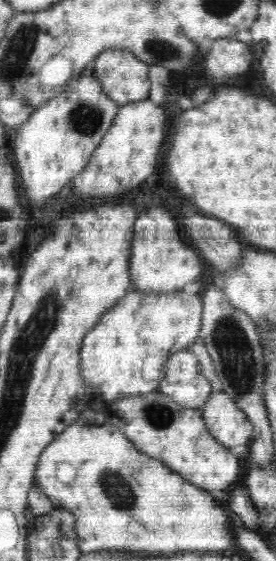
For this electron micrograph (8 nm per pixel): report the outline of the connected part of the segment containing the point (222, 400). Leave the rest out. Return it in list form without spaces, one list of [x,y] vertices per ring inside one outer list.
[[[223,391],[212,392],[201,413],[210,434],[222,446],[240,452],[253,441],[254,424],[248,420],[246,412]]]

